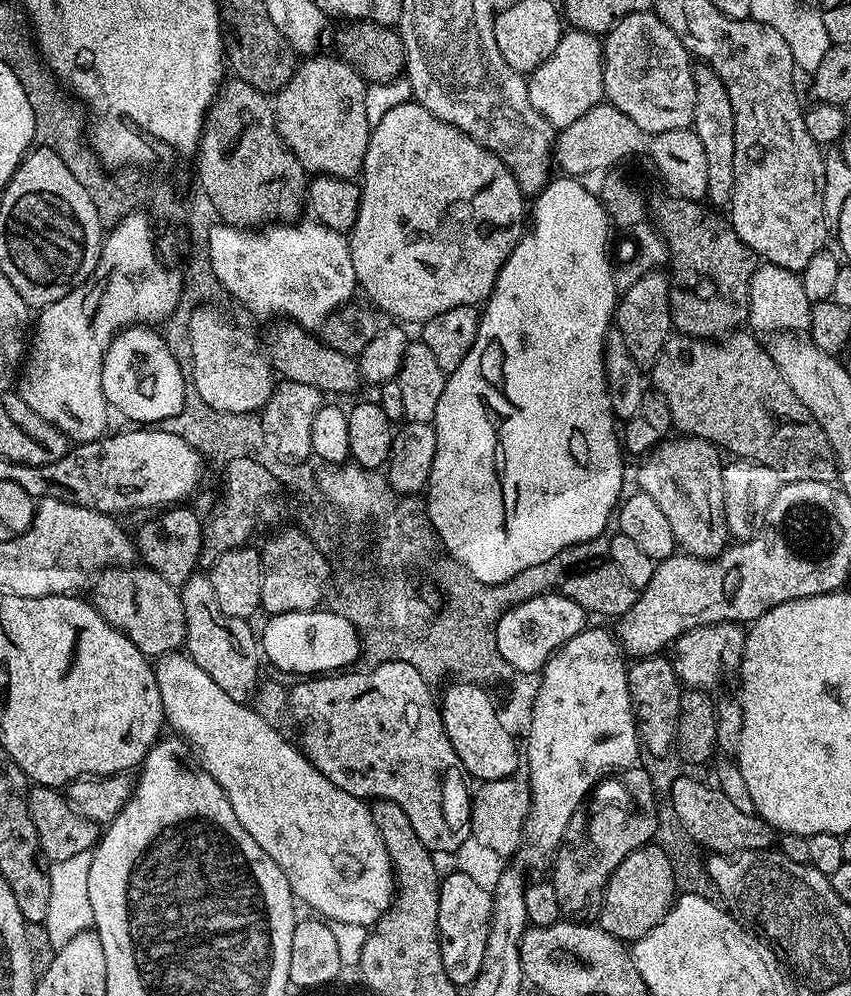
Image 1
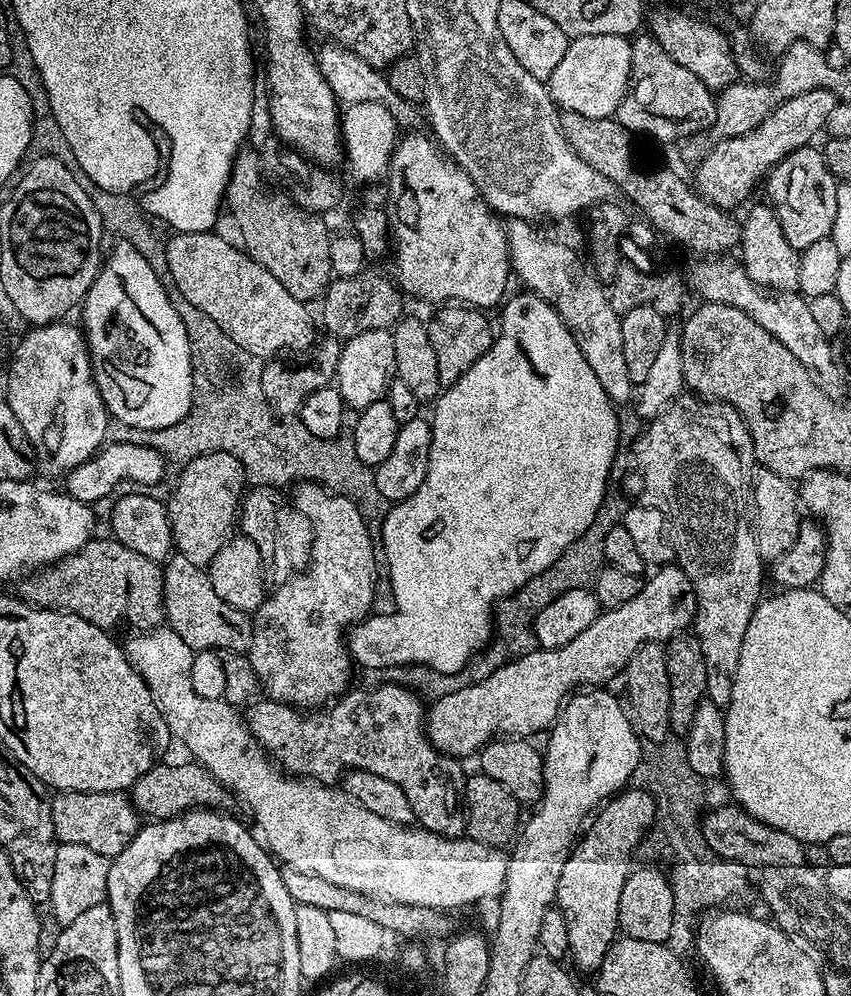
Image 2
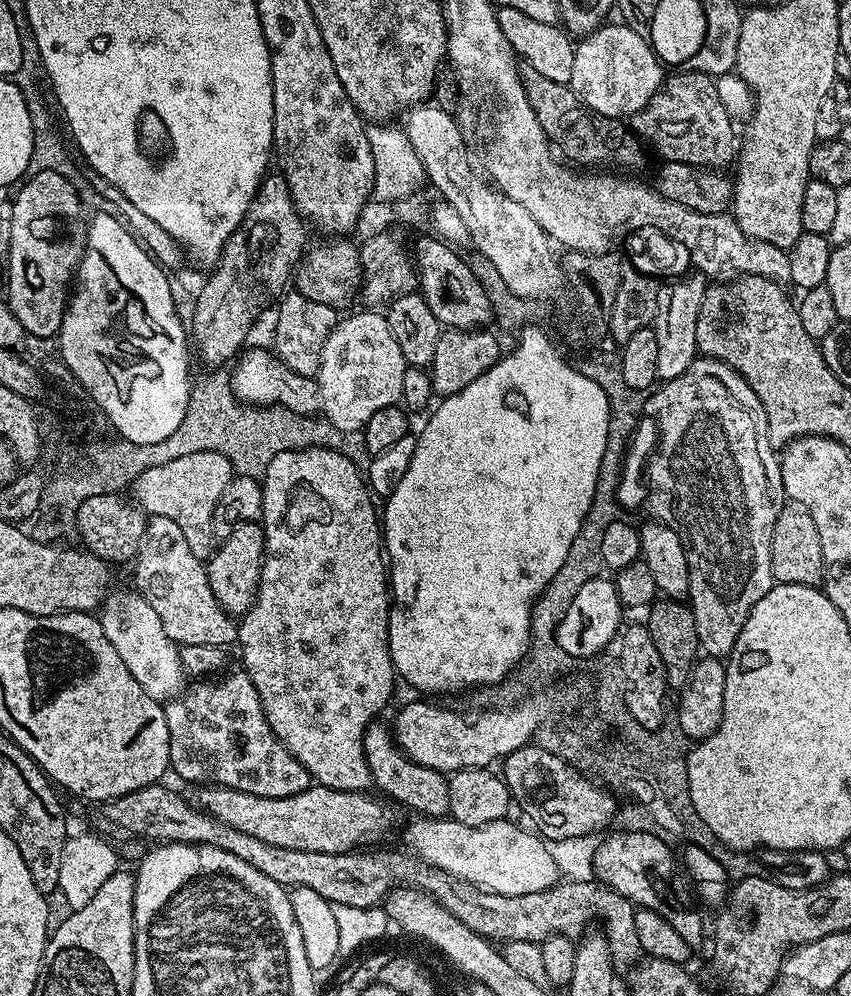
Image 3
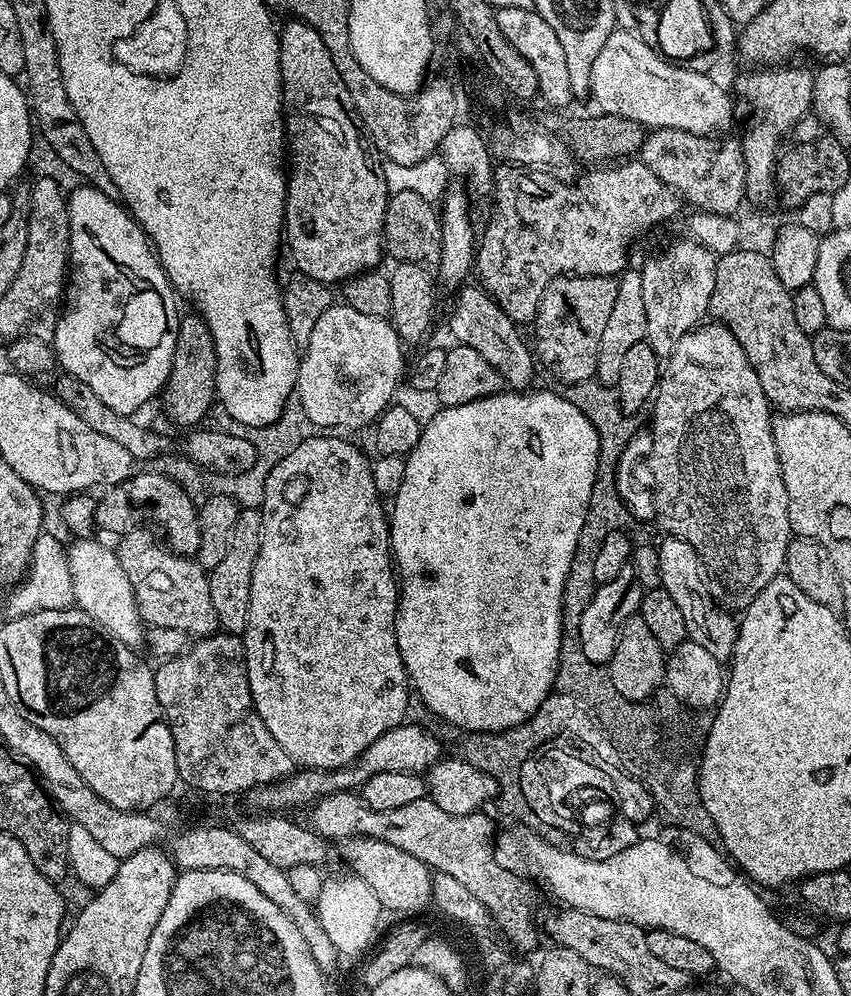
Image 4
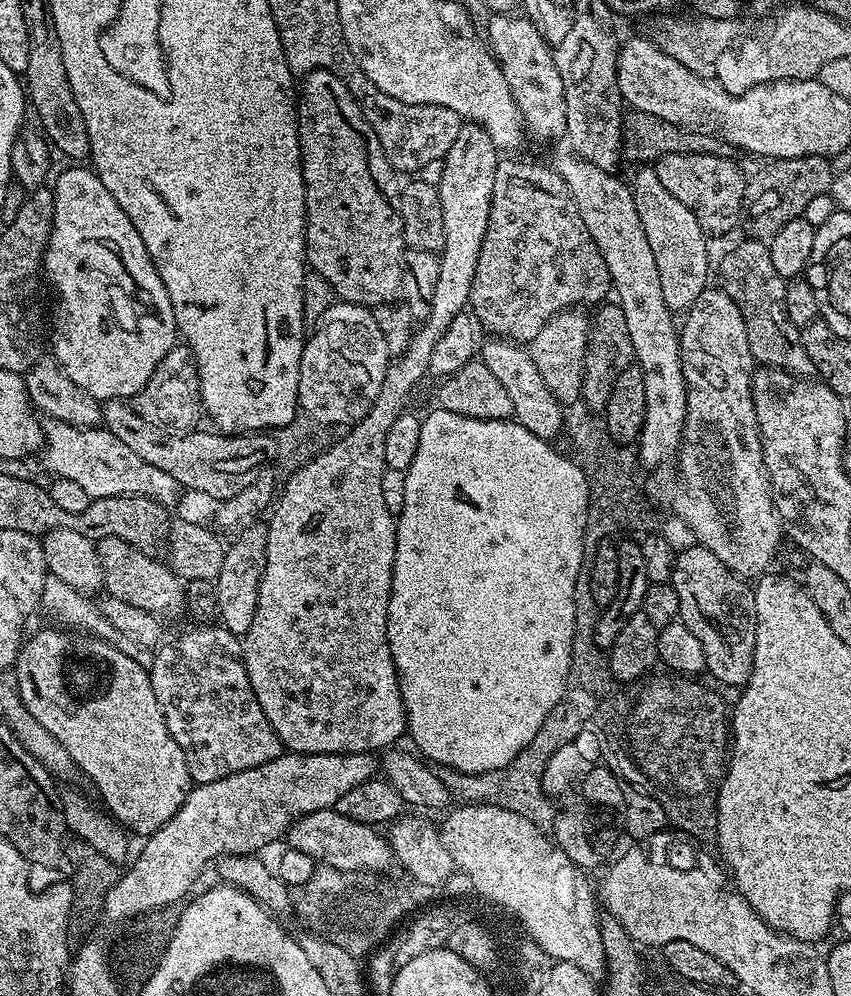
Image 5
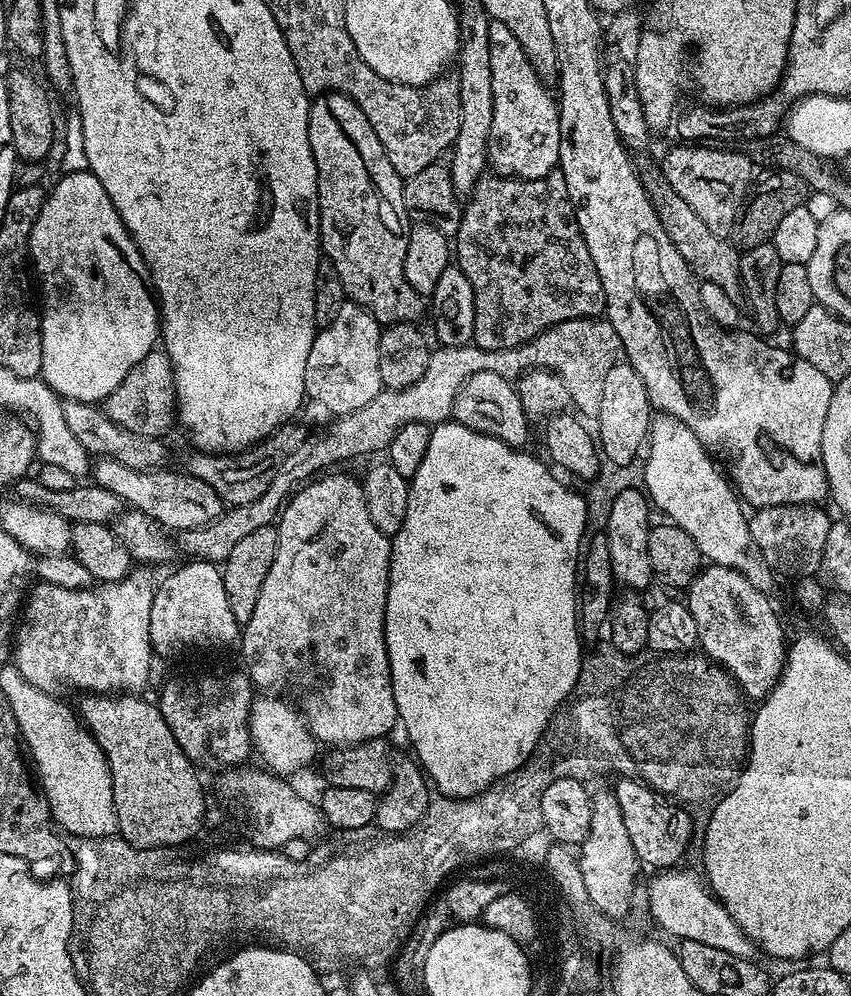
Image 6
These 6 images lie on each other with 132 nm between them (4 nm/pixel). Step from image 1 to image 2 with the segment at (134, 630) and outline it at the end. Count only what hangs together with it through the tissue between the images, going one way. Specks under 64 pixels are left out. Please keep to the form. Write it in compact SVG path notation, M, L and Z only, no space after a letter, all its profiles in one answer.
M115 538L87 540L77 552L25 575L19 584L18 596L24 603L34 608L72 612L105 630L118 627L120 620L125 620L132 630L151 630L161 627L164 620L164 573L161 565L127 549Z

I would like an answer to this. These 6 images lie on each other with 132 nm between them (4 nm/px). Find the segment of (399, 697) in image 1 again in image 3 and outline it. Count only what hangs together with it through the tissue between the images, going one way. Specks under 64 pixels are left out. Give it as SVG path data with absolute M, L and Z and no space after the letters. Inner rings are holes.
M237 670L220 681L212 678L207 682L196 682L191 688L192 685L175 700L167 701L164 710L170 734L168 763L173 773L176 771L182 779L189 780L192 786L233 788L246 794L258 794L262 798L290 798L306 787L304 767L298 758L294 758L294 754L290 754L290 750L286 750L286 746L282 746L274 730L270 730L258 690L254 690L254 682L250 682L247 672ZM380 723L369 724L364 735L364 753L370 766L373 785L377 789L380 787L389 801L397 800L410 811L418 812L414 814L424 818L447 817L452 810L449 777L438 770L430 770L430 766L420 766L418 762L414 762L397 746L393 729Z

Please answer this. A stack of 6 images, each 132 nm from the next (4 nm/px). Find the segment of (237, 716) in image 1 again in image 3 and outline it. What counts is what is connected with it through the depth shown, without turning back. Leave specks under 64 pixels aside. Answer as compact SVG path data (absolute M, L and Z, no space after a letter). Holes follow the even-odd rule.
M135 590L115 592L105 599L98 616L106 638L110 638L110 646L118 650L118 658L122 658L126 670L134 674L134 680L142 686L142 690L146 690L146 694L150 694L150 698L161 702L175 700L186 688L180 648L166 634L162 618L158 618L154 606L150 606L144 596ZM451 818L415 820L408 828L407 847L427 864L446 870L458 879L470 882L475 888L507 896L538 894L553 888L561 879L549 845L535 831L527 832L511 824L511 819L495 820L483 826L466 826Z

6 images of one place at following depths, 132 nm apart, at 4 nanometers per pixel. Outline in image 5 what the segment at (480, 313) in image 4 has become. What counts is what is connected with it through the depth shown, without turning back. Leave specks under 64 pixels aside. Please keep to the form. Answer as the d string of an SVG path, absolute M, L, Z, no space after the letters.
M488 338L485 344L483 341L478 356L488 367L490 374L494 374L498 382L502 382L506 394L510 394L512 416L516 423L526 426L530 434L549 442L555 441L555 436L565 431L564 408L560 401L554 398L546 382L542 382L542 374L538 374L538 366L534 366L534 358L530 358L523 343L503 338Z

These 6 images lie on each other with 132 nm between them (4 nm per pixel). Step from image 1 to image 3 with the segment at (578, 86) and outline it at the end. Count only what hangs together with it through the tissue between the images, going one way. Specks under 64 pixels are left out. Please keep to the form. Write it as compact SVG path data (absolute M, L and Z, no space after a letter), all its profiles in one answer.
M623 22L612 23L605 23L575 45L574 74L570 87L591 112L613 118L631 118L638 110L645 108L654 94L660 91L660 85L666 79L666 68L656 59L656 51L651 44L642 39L634 29Z

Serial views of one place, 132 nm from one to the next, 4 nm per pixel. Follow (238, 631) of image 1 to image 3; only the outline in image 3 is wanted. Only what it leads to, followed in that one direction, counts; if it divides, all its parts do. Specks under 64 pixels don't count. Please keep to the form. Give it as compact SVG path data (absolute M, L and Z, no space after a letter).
M148 516L134 566L135 591L144 596L150 606L154 606L158 618L162 618L162 627L175 644L223 649L226 644L237 643L237 621L222 610L222 606L218 606L218 598L214 598L214 590L210 590L205 561L194 558L178 522L161 516Z

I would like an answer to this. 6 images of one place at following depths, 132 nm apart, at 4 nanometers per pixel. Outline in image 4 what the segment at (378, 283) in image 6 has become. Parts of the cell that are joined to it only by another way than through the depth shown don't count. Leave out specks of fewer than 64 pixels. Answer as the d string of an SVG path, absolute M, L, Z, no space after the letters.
M292 18L287 21L285 28L279 29L280 37L280 95L284 97L284 130L286 133L286 152L290 159L286 164L286 179L288 181L288 193L284 203L284 230L283 239L286 241L286 252L292 255L295 271L306 274L318 282L329 286L339 285L341 282L357 276L360 272L366 272L377 267L380 256L385 255L384 250L384 215L390 195L386 180L384 179L378 161L377 153L370 143L363 125L360 125L356 115L356 107L350 98L350 90L342 83L342 74L338 74L338 66L334 66L334 58L330 58L330 50L326 50L326 42L306 21Z

